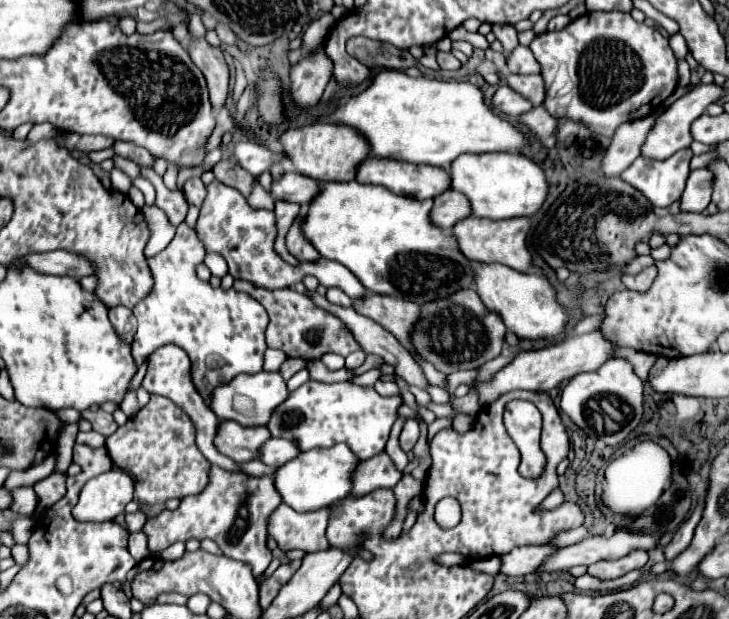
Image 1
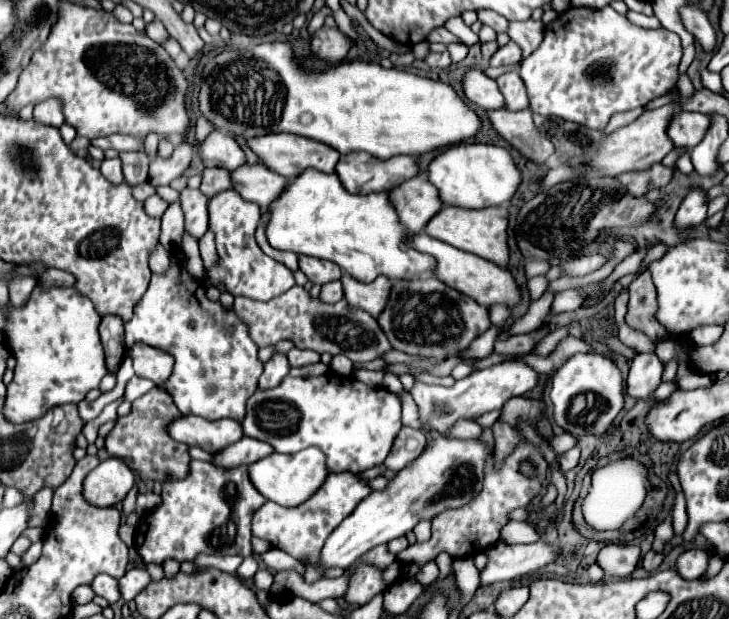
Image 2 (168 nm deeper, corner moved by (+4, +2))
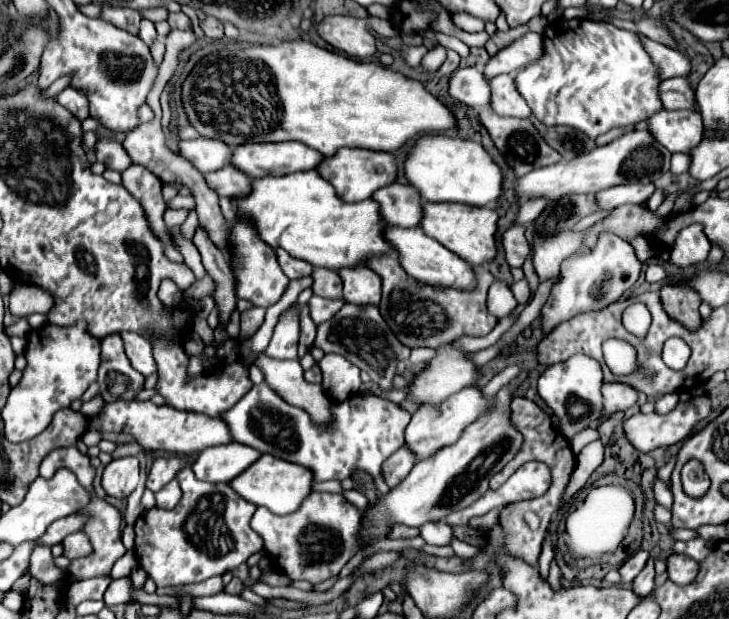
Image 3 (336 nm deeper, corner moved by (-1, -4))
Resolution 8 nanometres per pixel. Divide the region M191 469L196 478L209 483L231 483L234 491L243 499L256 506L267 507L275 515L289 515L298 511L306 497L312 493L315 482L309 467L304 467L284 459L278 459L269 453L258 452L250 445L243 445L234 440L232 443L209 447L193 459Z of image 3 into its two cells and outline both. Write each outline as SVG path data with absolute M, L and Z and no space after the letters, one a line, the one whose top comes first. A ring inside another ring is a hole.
M234 440L232 443L209 447L193 459L191 469L196 478L209 483L229 483L254 464L262 455L254 447Z
M262 453L254 464L229 482L234 491L246 501L256 506L267 507L267 510L272 511L275 515L289 515L298 511L302 502L305 502L306 497L313 492L312 485L315 477L309 467L278 459L269 453Z

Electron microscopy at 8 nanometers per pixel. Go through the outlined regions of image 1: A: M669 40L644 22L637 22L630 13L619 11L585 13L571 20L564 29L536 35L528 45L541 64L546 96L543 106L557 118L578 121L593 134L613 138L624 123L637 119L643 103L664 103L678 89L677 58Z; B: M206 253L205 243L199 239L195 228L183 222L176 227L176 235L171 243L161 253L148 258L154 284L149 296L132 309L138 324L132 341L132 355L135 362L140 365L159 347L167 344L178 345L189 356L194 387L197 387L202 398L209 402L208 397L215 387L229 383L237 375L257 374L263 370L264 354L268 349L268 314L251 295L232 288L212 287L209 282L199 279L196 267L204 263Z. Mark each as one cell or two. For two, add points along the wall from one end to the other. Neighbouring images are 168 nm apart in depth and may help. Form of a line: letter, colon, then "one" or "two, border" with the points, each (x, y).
A: one
B: one

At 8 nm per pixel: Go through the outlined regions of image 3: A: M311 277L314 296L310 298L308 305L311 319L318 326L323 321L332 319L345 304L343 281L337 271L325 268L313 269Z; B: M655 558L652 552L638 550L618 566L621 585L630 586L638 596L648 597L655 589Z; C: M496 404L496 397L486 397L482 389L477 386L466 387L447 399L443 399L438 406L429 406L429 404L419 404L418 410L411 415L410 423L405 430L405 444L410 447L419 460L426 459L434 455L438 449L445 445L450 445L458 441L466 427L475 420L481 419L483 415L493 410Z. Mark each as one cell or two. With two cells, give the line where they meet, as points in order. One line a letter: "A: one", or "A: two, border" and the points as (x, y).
A: two, border (314, 295), (326, 298), (342, 298)
B: two, border (652, 553), (641, 569), (630, 585)
C: one

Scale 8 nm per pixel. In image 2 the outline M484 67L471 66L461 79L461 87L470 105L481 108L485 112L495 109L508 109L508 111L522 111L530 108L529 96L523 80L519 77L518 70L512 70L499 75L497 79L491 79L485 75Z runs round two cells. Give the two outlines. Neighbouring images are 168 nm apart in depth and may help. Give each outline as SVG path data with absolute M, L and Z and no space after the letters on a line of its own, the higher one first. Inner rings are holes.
M471 66L461 79L461 87L470 105L485 112L505 107L505 98L497 82L485 75L484 67Z
M512 70L499 75L497 86L500 87L501 94L505 98L505 107L508 111L522 111L530 108L529 96L523 80L519 77L518 70Z

